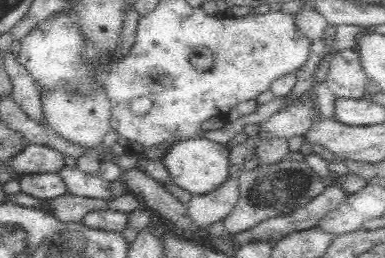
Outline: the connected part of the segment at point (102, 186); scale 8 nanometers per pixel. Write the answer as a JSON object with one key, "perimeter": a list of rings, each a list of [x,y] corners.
{"perimeter":[[[65,165],[58,170],[58,173],[62,176],[67,194],[111,202],[127,192],[123,181],[107,182],[97,174],[90,175],[81,171],[79,167],[71,168]]]}

